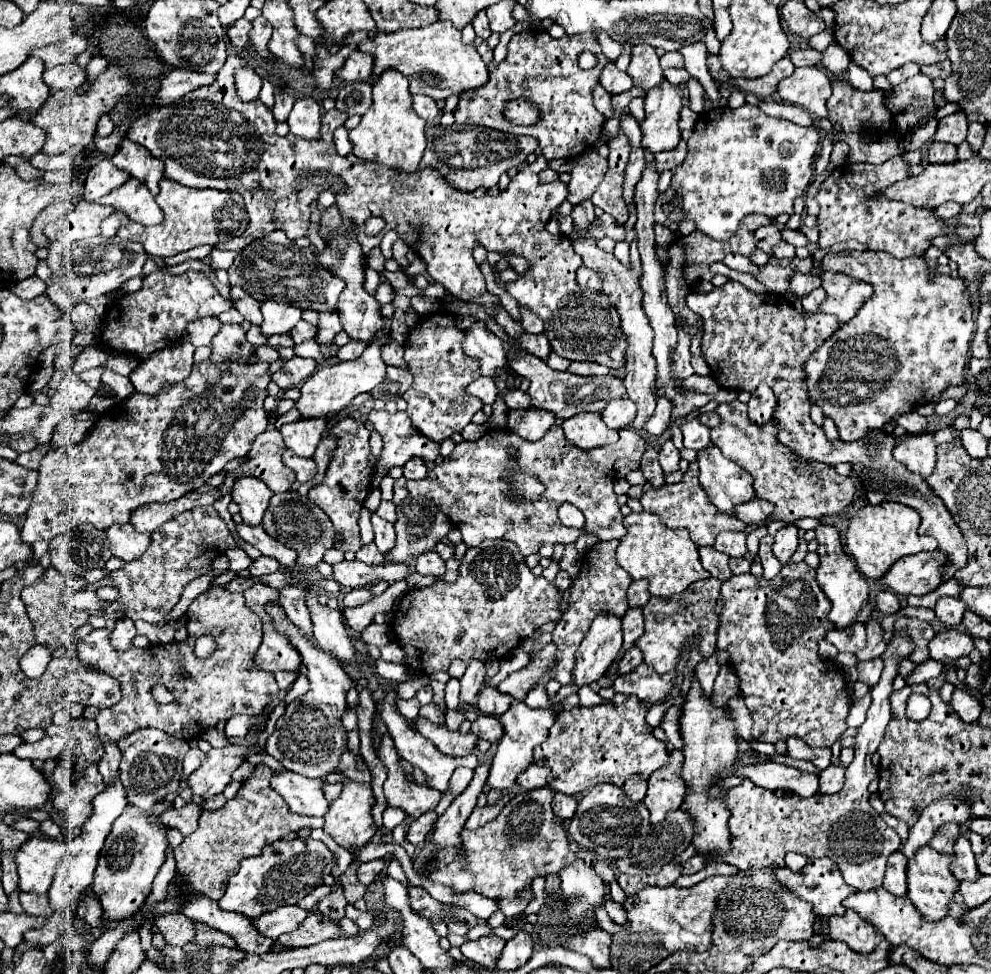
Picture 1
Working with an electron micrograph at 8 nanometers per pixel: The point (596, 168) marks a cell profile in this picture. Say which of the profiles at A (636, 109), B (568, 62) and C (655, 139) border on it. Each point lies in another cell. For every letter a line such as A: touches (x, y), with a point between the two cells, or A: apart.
A: apart
B: touches (583, 152)
C: apart

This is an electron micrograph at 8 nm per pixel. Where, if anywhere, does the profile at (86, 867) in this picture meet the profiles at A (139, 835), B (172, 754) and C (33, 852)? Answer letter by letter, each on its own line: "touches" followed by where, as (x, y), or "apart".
A: touches (104, 844)
B: touches (124, 789)
C: touches (58, 866)

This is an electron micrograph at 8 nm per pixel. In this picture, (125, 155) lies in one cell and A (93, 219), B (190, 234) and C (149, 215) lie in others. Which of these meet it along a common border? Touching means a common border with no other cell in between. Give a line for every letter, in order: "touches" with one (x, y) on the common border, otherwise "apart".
A: apart
B: touches (158, 186)
C: touches (144, 183)

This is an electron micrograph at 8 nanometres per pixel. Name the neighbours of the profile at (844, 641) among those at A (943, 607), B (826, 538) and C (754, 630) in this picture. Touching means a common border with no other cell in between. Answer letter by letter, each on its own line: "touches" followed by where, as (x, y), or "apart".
A: apart
B: touches (844, 628)
C: touches (828, 632)

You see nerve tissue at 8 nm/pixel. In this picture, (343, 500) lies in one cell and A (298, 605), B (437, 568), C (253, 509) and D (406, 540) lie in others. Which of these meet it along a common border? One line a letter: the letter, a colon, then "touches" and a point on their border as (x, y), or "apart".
A: apart
B: apart
C: apart
D: apart

